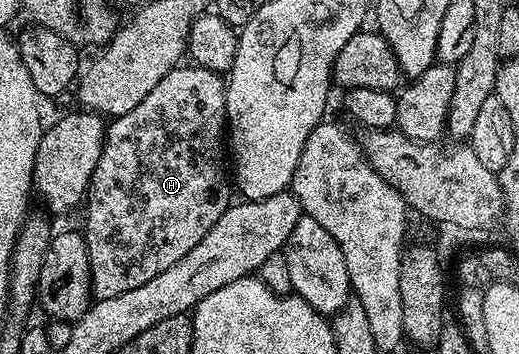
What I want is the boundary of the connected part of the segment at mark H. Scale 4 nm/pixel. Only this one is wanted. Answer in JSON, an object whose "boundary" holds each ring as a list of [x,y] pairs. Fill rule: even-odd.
{"boundary":[[[183,64],[170,70],[133,112],[121,115],[106,127],[101,160],[97,160],[97,168],[93,168],[85,199],[87,223],[81,226],[89,248],[91,292],[96,299],[121,296],[121,292],[141,288],[141,284],[149,284],[153,276],[161,276],[165,268],[173,268],[185,252],[201,244],[209,228],[213,228],[232,205],[233,186],[225,161],[226,91],[222,73]]]}

